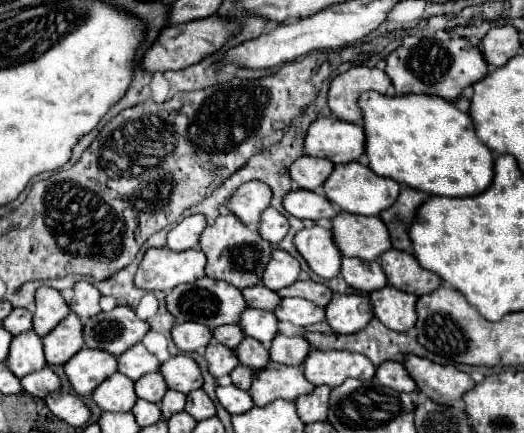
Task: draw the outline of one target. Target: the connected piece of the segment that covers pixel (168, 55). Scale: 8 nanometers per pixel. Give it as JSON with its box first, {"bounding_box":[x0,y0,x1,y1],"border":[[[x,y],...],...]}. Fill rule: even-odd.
{"bounding_box":[141,16,235,72],"border":[[[209,16],[203,20],[193,20],[177,26],[167,26],[161,30],[161,34],[155,38],[155,42],[147,48],[147,52],[141,58],[141,68],[149,72],[167,72],[167,70],[183,70],[191,64],[197,64],[203,56],[213,54],[221,48],[221,44],[235,34],[235,24],[227,24],[225,20],[217,16]]]}

